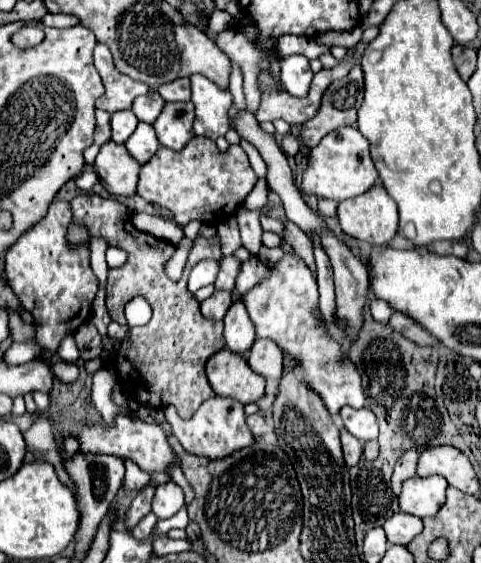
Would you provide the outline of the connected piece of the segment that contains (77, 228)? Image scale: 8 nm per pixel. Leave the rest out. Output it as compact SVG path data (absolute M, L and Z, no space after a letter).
M79 194L77 198L71 200L71 208L75 222L69 226L69 236L67 236L71 244L87 244L91 236L103 236L109 242L109 246L119 246L129 254L125 266L109 268L105 290L107 290L107 310L111 318L119 324L125 324L123 308L135 296L143 296L153 308L153 316L145 326L129 330L131 346L121 346L121 352L117 356L117 364L121 364L121 360L133 362L141 372L141 380L145 380L145 390L141 390L139 384L139 392L133 392L131 396L153 408L173 404L181 418L185 420L191 418L207 398L215 396L205 376L205 362L209 356L213 356L225 346L225 340L223 340L223 324L215 324L213 320L201 314L197 300L187 290L187 278L191 268L199 260L205 258L221 260L219 238L209 240L197 236L195 248L191 248L189 252L183 276L179 280L171 280L165 274L165 264L173 256L175 246L147 232L139 232L131 224L127 206L123 206L117 200L105 200L97 194Z

